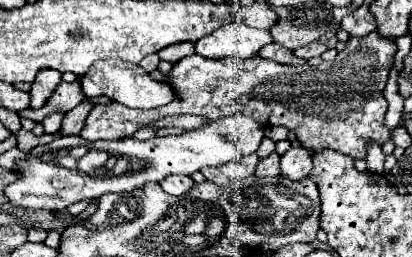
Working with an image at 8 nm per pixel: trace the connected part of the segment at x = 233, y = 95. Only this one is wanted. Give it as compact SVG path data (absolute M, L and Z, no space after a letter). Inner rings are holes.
M376 31L364 35L364 37L350 37L348 39L348 49L338 53L332 63L322 61L318 67L312 65L298 65L298 67L288 67L288 65L278 65L272 61L266 61L262 57L256 59L204 59L200 55L184 57L178 63L174 63L172 71L166 75L166 83L170 83L174 91L174 101L148 111L136 111L136 109L126 109L122 103L110 101L110 103L96 103L92 111L88 113L86 125L82 129L82 137L88 141L98 141L98 139L126 139L132 137L138 129L146 127L152 121L158 121L166 115L176 115L176 113L190 113L190 115L202 115L210 121L228 117L228 115L248 115L256 119L262 125L282 125L298 135L298 141L304 143L308 151L318 151L318 149L336 149L340 153L352 155L352 157L364 157L366 155L366 141L372 139L376 143L384 143L390 139L390 129L384 127L384 113L388 109L388 103L382 95L388 73L392 69L396 45L390 39L384 39L376 35Z

